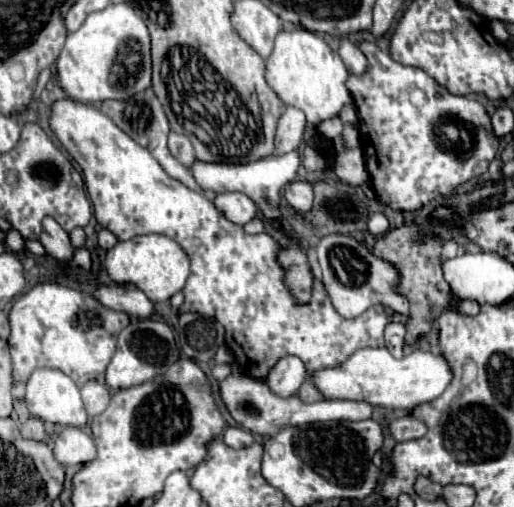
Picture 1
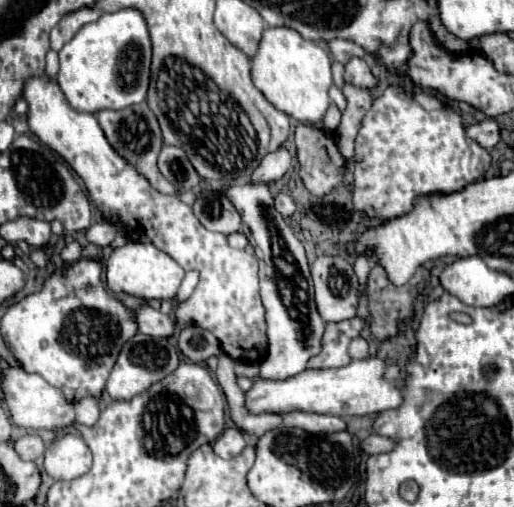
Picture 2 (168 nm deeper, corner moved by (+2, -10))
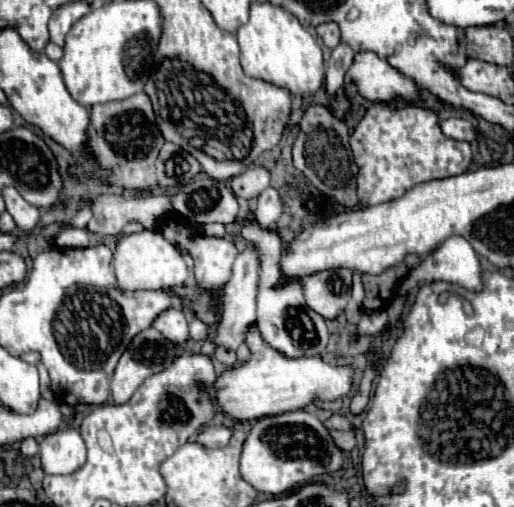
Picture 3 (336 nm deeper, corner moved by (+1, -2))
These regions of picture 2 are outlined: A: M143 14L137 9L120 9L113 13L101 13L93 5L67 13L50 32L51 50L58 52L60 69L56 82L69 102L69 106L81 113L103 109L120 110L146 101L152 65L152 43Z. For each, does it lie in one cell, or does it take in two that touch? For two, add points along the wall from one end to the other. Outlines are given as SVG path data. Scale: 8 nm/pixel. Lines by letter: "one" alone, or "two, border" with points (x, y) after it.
A: two, border (101, 13), (93, 22), (87, 22), (57, 51)

